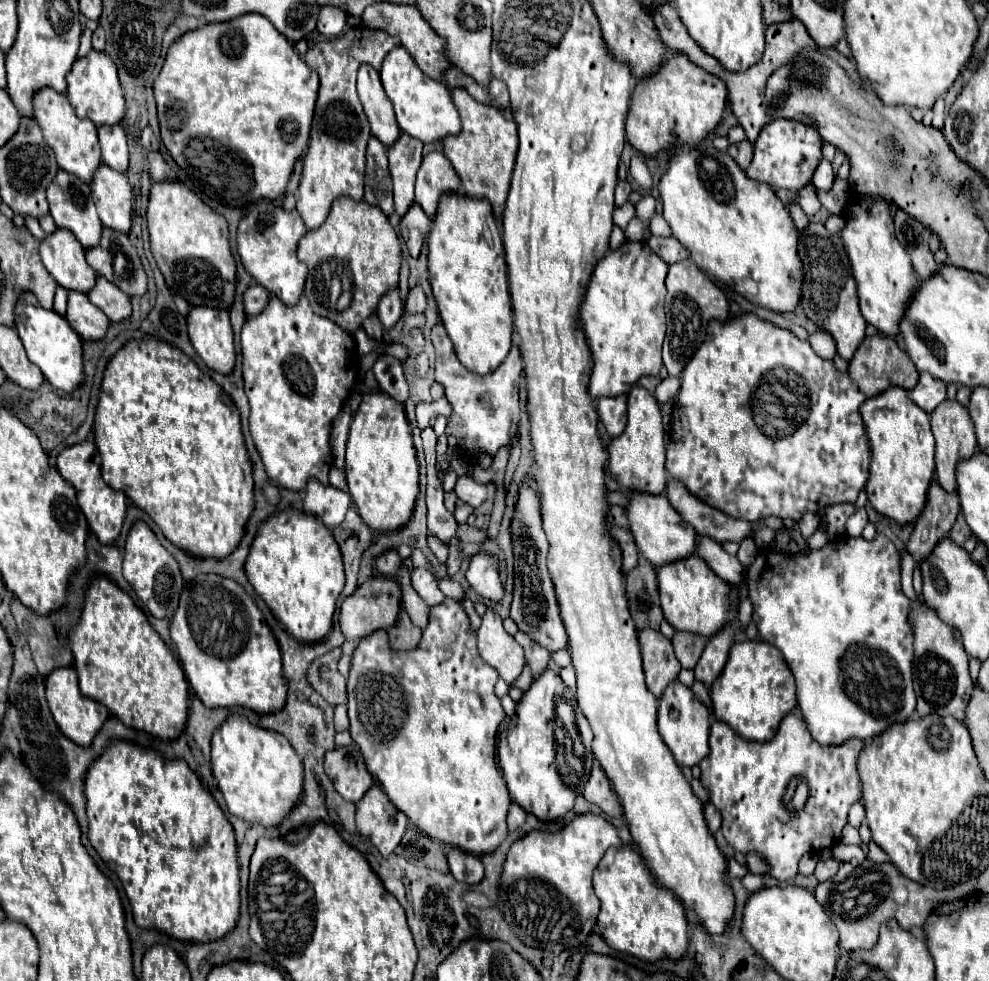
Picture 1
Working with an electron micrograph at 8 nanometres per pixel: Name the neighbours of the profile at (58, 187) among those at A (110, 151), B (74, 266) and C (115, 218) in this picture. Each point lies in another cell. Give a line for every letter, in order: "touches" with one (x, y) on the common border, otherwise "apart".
A: apart
B: touches (74, 235)
C: touches (95, 206)

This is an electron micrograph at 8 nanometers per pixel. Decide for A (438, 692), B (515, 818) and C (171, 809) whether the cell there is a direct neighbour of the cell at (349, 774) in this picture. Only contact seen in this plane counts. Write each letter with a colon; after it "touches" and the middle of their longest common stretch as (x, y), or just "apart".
A: touches (364, 762)
B: apart
C: apart

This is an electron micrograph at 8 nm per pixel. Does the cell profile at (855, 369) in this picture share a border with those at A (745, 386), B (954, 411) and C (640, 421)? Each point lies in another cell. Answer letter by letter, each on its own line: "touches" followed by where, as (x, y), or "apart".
A: touches (856, 384)
B: apart
C: apart

